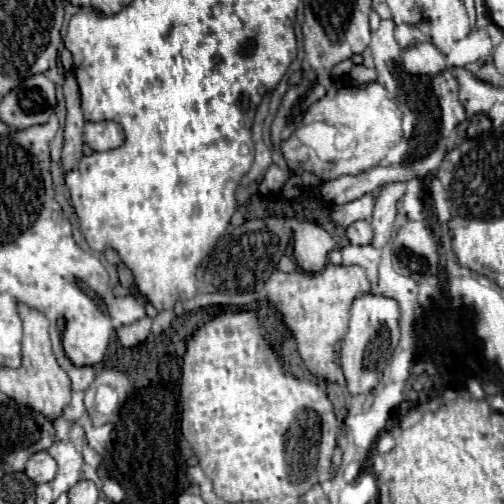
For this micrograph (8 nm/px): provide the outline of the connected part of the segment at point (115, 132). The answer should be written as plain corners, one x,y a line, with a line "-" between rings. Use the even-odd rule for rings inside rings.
87,122
83,128
83,140
93,152
113,150
123,144
123,132
117,122

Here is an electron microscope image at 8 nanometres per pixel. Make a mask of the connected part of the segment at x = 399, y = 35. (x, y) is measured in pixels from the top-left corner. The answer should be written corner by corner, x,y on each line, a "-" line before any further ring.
407,24
395,26
395,38
397,38
397,42
399,42
401,48
407,48
407,46
411,46
415,42
415,38
411,36
411,30
409,30

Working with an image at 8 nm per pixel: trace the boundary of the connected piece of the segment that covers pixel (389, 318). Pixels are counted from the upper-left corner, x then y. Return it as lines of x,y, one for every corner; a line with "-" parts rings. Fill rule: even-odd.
379,292
359,294
349,308
349,332
341,344
341,370
347,378
347,388
351,394
369,392
381,378
383,368
387,366
393,348
399,344
399,320
401,310
397,300
383,296

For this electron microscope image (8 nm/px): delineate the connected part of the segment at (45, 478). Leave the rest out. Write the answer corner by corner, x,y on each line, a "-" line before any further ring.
37,452
33,454
27,464
25,464
25,474
35,482
35,484
41,484
41,482
49,482
55,478
57,474
57,464
55,460
47,454
47,452

